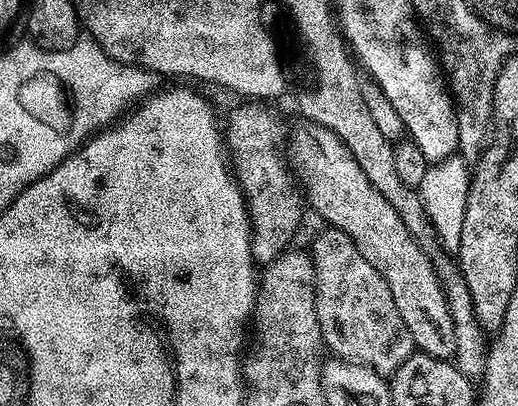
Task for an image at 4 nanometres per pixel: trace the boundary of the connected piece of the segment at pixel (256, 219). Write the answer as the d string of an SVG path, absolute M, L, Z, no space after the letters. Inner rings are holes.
M252 101L245 104L245 107L236 107L229 113L228 128L223 128L222 131L222 143L226 148L226 159L230 164L231 174L247 208L252 258L257 264L267 265L273 263L284 251L289 250L291 243L288 242L295 237L305 208L302 206L301 192L281 152L280 155L276 152L271 117L260 108L263 106Z

